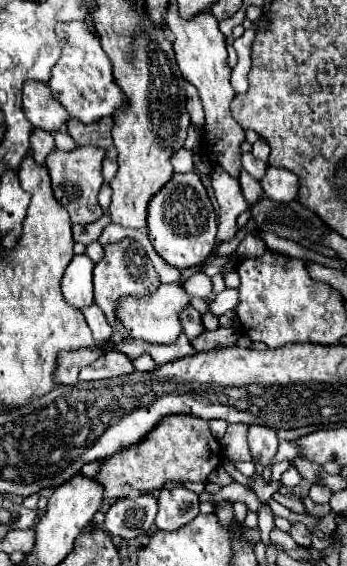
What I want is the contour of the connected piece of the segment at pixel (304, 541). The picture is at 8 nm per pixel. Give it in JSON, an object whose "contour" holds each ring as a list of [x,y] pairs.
{"contour":[[[292,523],[290,537],[292,537],[298,545],[302,545],[302,547],[310,547],[310,531],[306,529],[306,525],[302,525],[302,523]]]}

